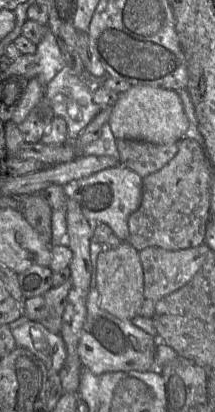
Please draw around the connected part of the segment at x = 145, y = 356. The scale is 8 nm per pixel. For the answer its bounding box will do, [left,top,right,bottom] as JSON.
[78,284,158,375]

